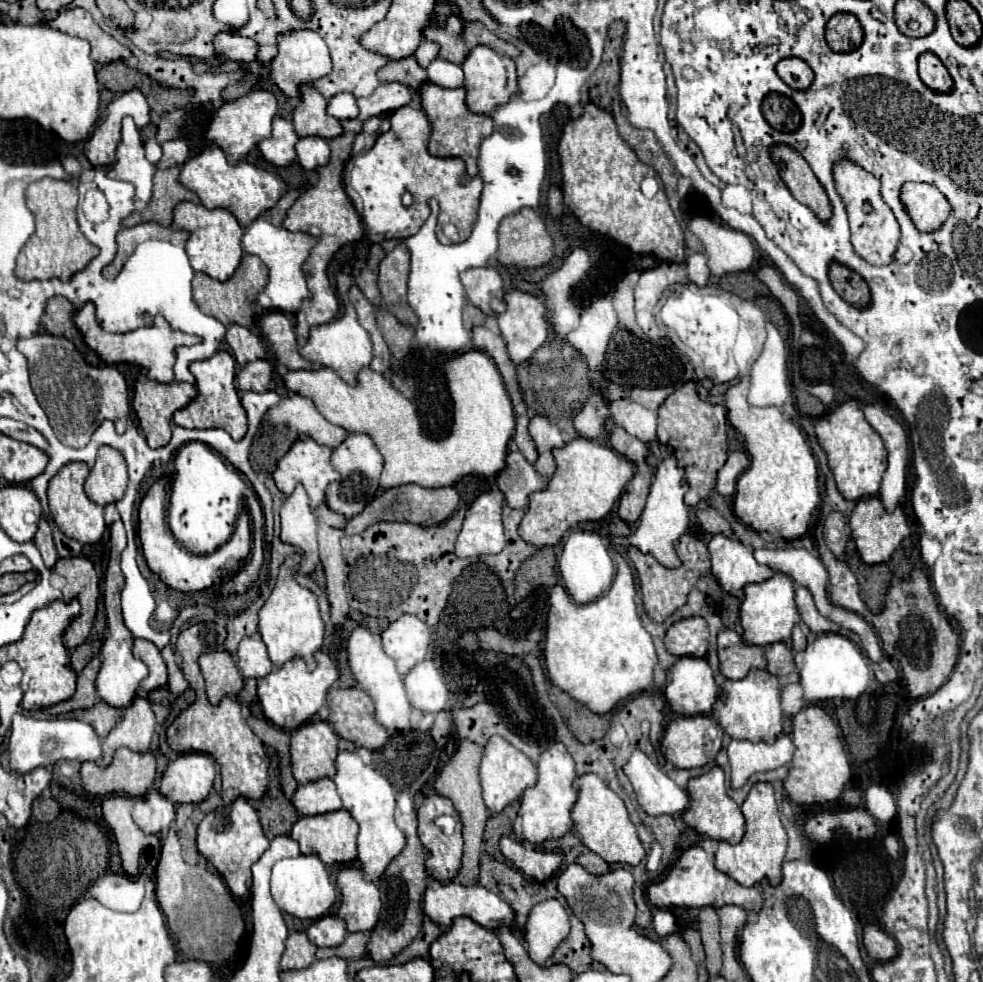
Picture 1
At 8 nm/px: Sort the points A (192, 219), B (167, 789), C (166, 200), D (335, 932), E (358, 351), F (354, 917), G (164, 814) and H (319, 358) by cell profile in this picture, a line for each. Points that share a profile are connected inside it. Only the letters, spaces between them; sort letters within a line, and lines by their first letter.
A
B
C
D
E H
F
G

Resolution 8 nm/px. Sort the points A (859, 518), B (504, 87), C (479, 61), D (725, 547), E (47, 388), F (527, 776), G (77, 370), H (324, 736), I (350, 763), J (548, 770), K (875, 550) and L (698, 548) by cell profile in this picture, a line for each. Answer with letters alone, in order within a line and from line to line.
A K
B C
D
E G
F
H
I
J
L

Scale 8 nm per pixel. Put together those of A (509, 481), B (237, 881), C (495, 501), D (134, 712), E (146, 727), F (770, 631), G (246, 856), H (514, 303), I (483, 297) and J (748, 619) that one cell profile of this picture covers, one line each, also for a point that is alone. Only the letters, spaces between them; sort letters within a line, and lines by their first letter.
A
B G
C
D E
F J
H
I

